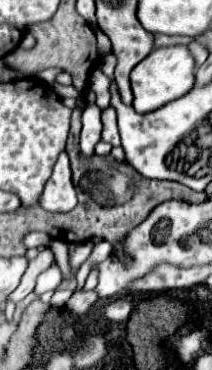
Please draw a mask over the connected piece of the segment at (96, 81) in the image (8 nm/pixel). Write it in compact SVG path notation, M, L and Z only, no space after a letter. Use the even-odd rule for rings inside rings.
M96 69L92 73L90 89L96 93L96 103L98 103L100 109L110 105L110 77L106 77L100 69Z

